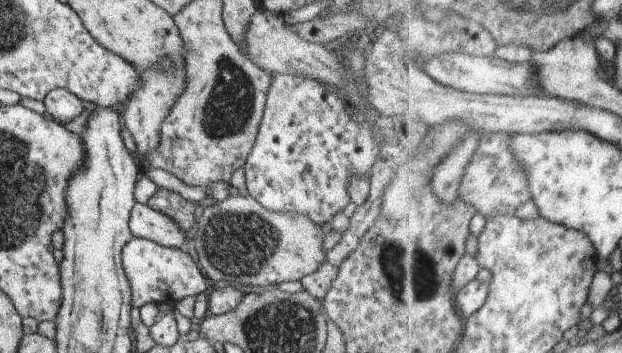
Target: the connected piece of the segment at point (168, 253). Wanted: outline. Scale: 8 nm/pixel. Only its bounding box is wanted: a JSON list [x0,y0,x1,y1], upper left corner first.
[121,238,206,309]

